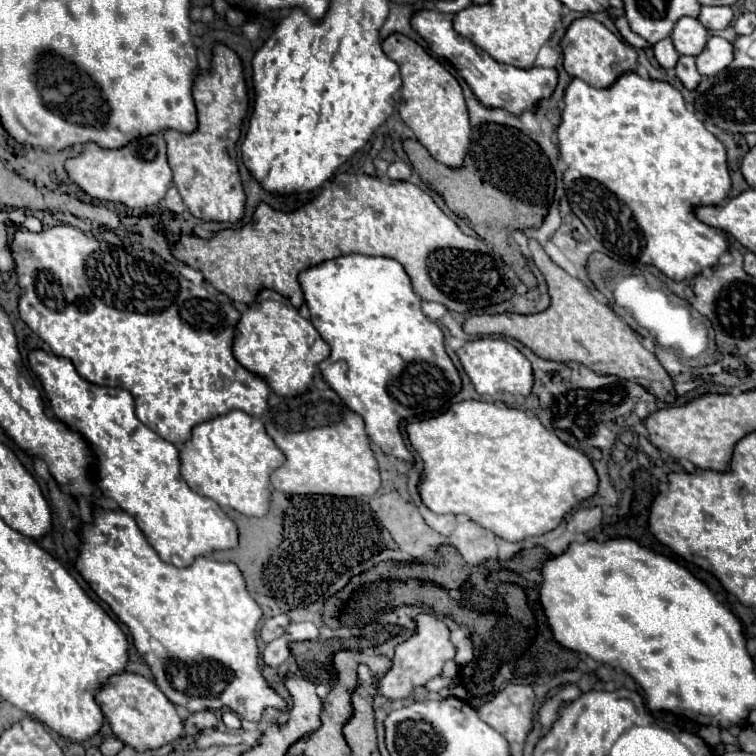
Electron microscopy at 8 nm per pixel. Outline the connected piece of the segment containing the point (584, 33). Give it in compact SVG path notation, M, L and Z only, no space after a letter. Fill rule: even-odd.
M588 16L578 18L570 24L570 28L566 30L566 36L562 38L560 46L562 46L562 52L564 52L566 72L572 78L580 78L594 88L612 86L622 74L634 72L636 64L638 64L638 54L630 44L620 42L616 38L616 34L612 34L604 24L600 24L598 20L588 18Z

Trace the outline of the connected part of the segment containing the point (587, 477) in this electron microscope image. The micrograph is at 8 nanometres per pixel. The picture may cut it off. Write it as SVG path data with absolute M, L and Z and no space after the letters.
M468 400L468 402L451 403L444 411L438 413L436 418L430 420L422 420L422 422L412 422L408 424L408 438L412 448L418 452L418 456L424 460L424 478L422 478L422 486L420 486L420 494L422 494L422 502L436 514L464 514L468 518L472 518L474 522L478 522L480 526L492 530L496 536L508 540L508 542L520 542L524 538L530 536L542 536L550 530L554 530L568 512L572 512L580 502L592 498L598 492L598 474L590 462L590 458L576 450L576 448L568 448L556 434L552 434L548 428L544 428L544 424L536 418L536 416L528 416L526 412L518 410L518 408L510 408L506 404L492 404L492 402L476 402L476 400Z

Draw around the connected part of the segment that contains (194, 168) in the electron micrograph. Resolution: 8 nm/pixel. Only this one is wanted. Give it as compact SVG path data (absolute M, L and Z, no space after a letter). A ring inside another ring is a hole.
M218 44L214 48L212 74L196 78L194 102L198 108L198 130L194 134L180 134L176 130L164 132L168 146L168 164L174 172L174 186L178 188L192 216L204 222L234 224L244 216L246 204L246 194L242 190L236 164L236 142L250 108L242 64L236 52L232 52L224 44Z

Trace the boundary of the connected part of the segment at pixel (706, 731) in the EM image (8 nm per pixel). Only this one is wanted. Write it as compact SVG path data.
M701 726L699 736L709 745L714 746L721 742L720 728L715 726Z

